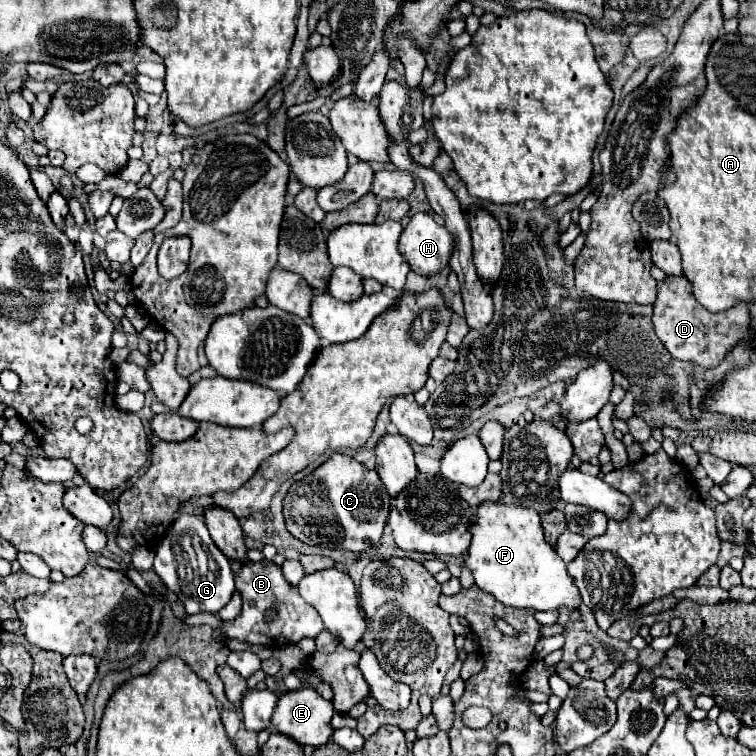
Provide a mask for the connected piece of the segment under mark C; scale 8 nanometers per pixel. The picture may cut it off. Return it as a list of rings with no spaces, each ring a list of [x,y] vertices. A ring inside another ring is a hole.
[[[332,454],[312,474],[304,476],[302,480],[290,486],[284,498],[284,512],[286,512],[286,528],[290,528],[290,534],[300,542],[308,546],[326,546],[326,548],[364,552],[366,548],[374,546],[382,536],[382,528],[386,526],[386,520],[390,514],[390,496],[382,480],[378,478],[376,470],[368,470],[364,464],[356,462],[350,456]]]

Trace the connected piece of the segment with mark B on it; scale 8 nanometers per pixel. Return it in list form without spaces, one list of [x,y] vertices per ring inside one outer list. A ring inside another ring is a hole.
[[[260,560],[260,562],[246,562],[238,572],[236,572],[236,590],[242,596],[242,612],[238,618],[224,622],[222,630],[240,642],[246,644],[262,644],[262,646],[282,646],[282,644],[296,644],[298,640],[310,636],[316,638],[322,630],[324,624],[318,616],[318,612],[298,594],[296,586],[290,586],[284,576],[280,566],[276,566],[270,560]],[[268,610],[276,610],[276,618],[272,622],[264,620],[264,614]]]

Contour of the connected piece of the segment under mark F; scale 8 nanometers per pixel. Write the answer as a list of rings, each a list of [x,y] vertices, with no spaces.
[[[484,502],[470,518],[472,544],[464,566],[472,572],[476,586],[492,594],[498,602],[532,610],[578,610],[582,604],[578,586],[570,580],[566,564],[544,540],[540,516],[532,508],[504,502]]]

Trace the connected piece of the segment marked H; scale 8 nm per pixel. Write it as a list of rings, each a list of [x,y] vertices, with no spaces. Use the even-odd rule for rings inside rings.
[[[414,214],[400,236],[400,252],[418,274],[432,276],[448,266],[454,238],[428,214]]]

